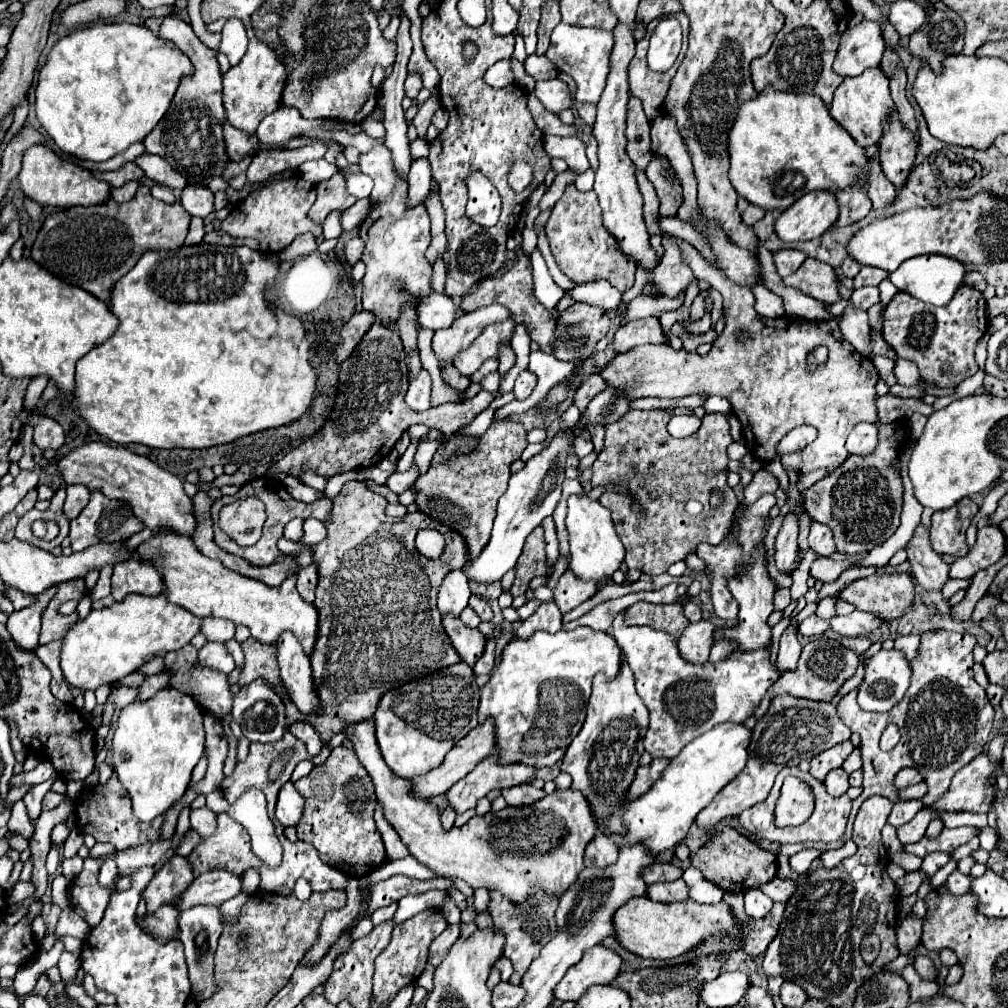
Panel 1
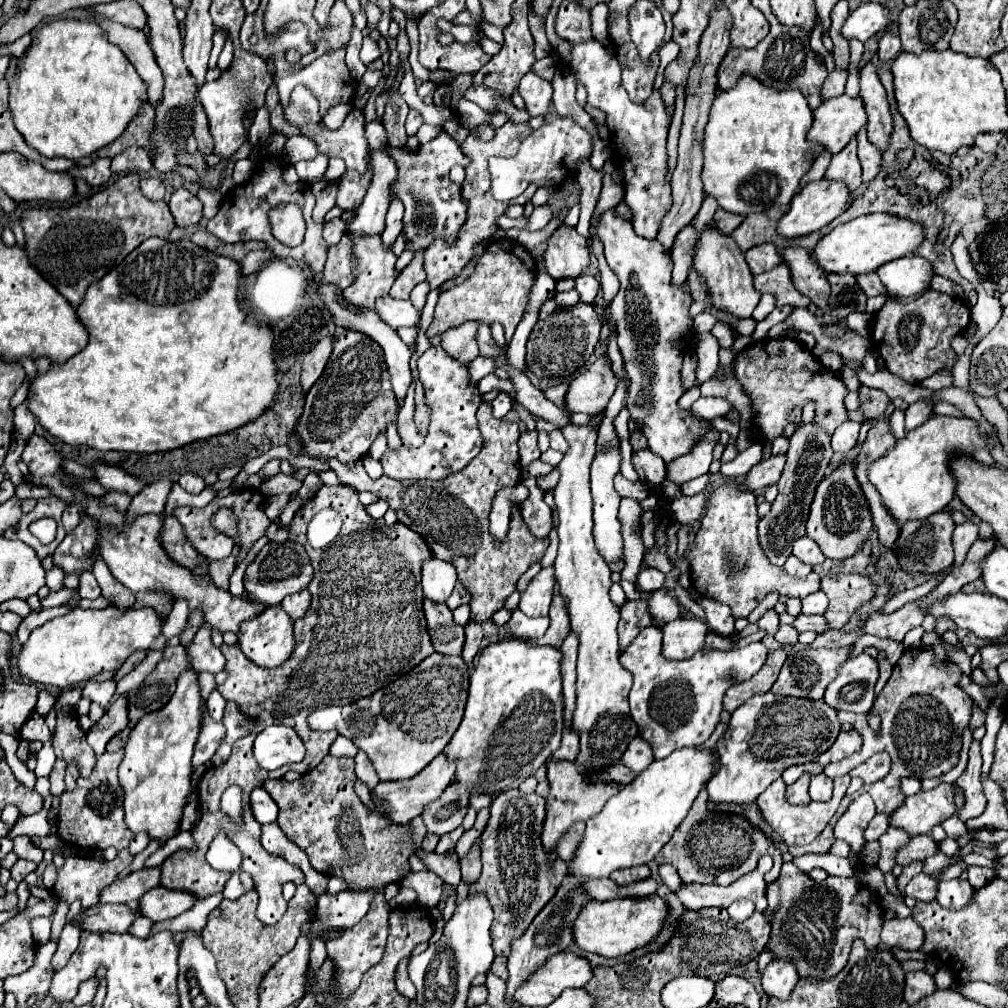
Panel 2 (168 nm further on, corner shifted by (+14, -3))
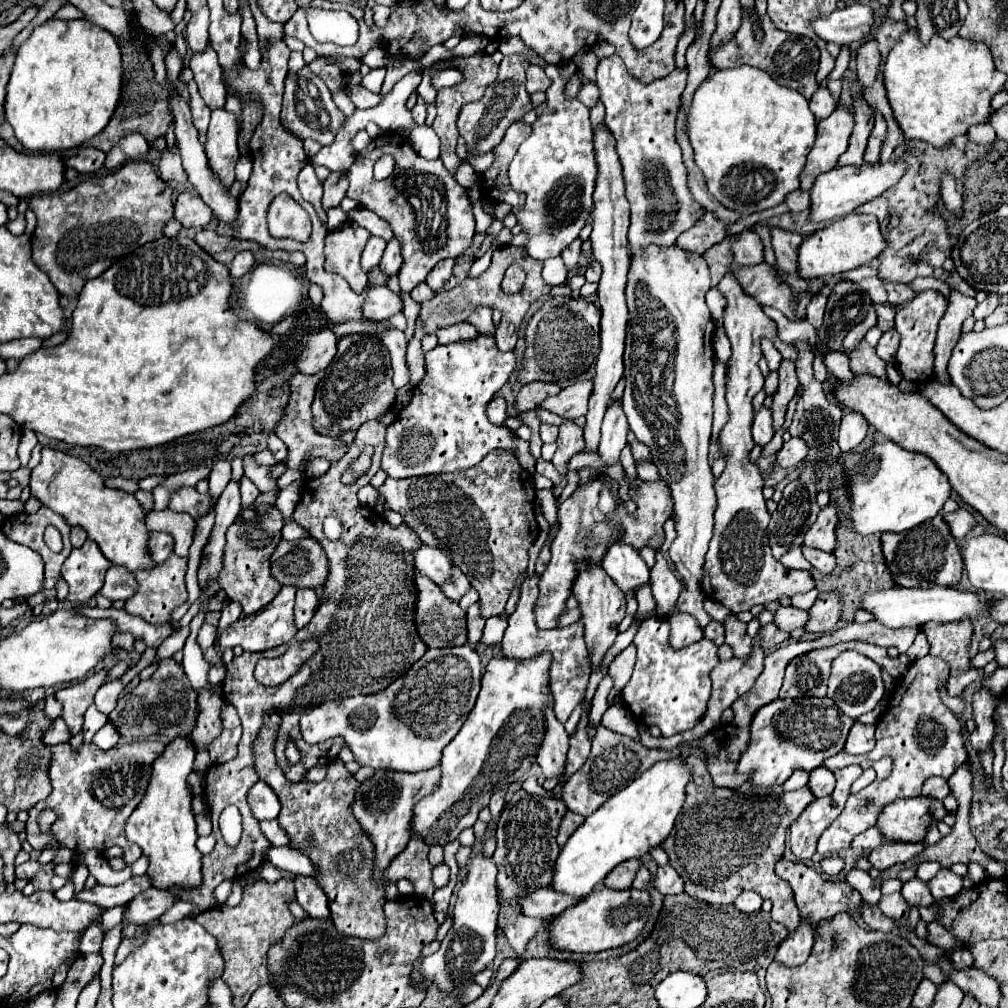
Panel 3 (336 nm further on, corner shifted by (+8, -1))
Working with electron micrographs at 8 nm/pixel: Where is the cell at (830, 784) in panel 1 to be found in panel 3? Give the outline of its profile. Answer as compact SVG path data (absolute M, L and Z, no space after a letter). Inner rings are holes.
M819 766L819 770L809 772L807 786L809 786L809 790L813 792L815 798L823 798L823 796L831 794L831 790L835 788L835 776L825 766Z

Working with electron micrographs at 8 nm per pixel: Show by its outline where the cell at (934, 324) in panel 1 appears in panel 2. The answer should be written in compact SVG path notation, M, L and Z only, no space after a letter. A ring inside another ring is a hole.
M927 290L921 298L905 304L901 300L889 300L875 316L871 340L891 374L903 378L909 384L919 384L925 378L951 368L957 362L957 354L951 348L951 340L959 336L971 322L969 306L951 298L949 294ZM879 318L879 326L877 326Z

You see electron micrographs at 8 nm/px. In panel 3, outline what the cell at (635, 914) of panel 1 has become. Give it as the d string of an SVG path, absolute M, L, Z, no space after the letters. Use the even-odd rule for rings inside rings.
M597 886L591 894L587 894L587 898L555 916L547 928L549 944L555 950L569 952L601 952L623 946L641 934L649 916L649 908L651 898L645 890L611 890L607 886Z

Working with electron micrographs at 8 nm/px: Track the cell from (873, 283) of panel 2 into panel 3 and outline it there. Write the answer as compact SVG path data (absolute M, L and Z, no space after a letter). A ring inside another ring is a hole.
M885 284L885 290L887 290L891 306L903 306L903 304L911 302L917 296L913 292L913 288L905 286L905 284Z

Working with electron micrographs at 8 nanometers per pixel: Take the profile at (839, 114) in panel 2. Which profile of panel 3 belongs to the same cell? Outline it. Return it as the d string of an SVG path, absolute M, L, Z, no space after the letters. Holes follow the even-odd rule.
M837 106L833 114L817 124L817 140L807 156L807 164L799 176L801 190L811 190L815 178L837 166L839 156L845 152L853 130L851 112Z

